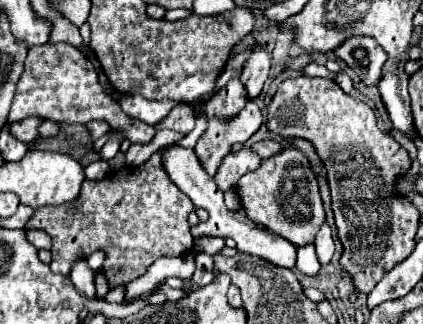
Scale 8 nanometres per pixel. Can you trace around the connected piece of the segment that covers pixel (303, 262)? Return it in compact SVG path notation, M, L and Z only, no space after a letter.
M307 244L307 246L301 246L297 250L297 264L295 268L305 274L305 276L315 276L321 268L319 260L317 260L317 254L315 254L315 246L313 244Z

